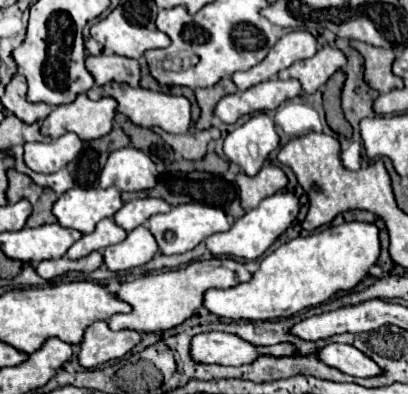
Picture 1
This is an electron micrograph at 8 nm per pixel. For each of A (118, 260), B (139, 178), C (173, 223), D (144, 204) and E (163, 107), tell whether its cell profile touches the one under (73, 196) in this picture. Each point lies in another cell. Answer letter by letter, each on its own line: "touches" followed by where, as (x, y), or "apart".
A: apart
B: touches (111, 185)
C: apart
D: touches (118, 209)
E: apart

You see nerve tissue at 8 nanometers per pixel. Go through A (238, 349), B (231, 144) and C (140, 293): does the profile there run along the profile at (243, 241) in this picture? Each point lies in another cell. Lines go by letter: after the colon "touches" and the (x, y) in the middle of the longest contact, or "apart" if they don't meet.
A: apart
B: apart
C: touches (231, 257)

